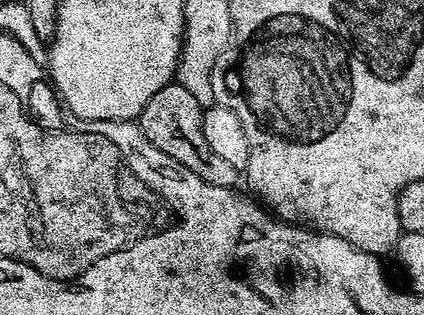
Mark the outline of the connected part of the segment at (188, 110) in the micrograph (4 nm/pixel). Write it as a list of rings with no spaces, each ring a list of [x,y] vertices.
[[[168,84],[161,88],[161,92],[152,96],[149,104],[145,104],[145,108],[139,113],[137,125],[154,146],[165,152],[165,156],[173,156],[177,164],[185,164],[185,168],[201,176],[201,180],[215,186],[234,187],[234,182],[241,178],[240,171],[235,170],[233,164],[221,160],[221,156],[217,156],[217,152],[209,148],[203,131],[203,112],[204,107],[197,100],[193,100],[192,94],[185,92],[185,88]]]

